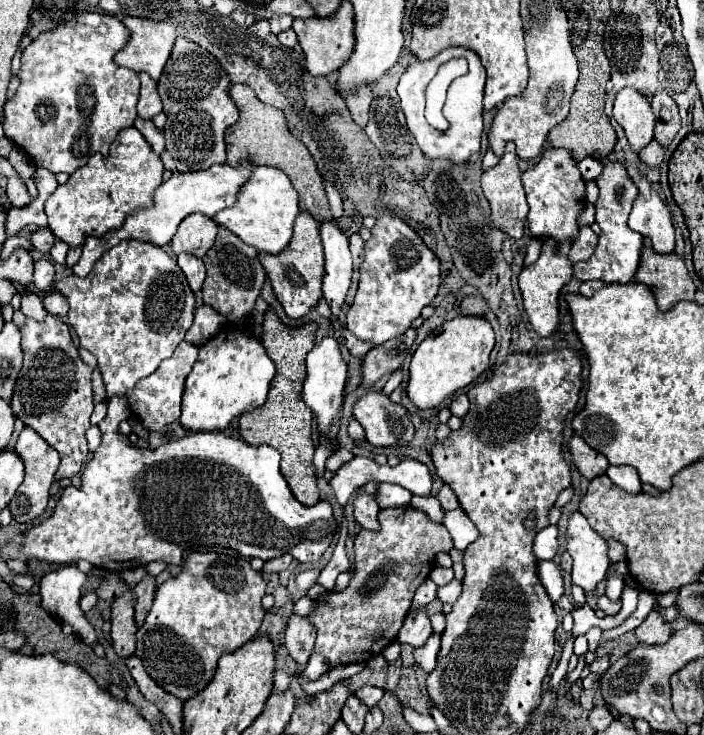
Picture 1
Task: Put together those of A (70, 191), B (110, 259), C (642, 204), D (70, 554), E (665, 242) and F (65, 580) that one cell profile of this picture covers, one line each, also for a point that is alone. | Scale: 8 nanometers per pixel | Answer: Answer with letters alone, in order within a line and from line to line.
A
B
C E
D
F

